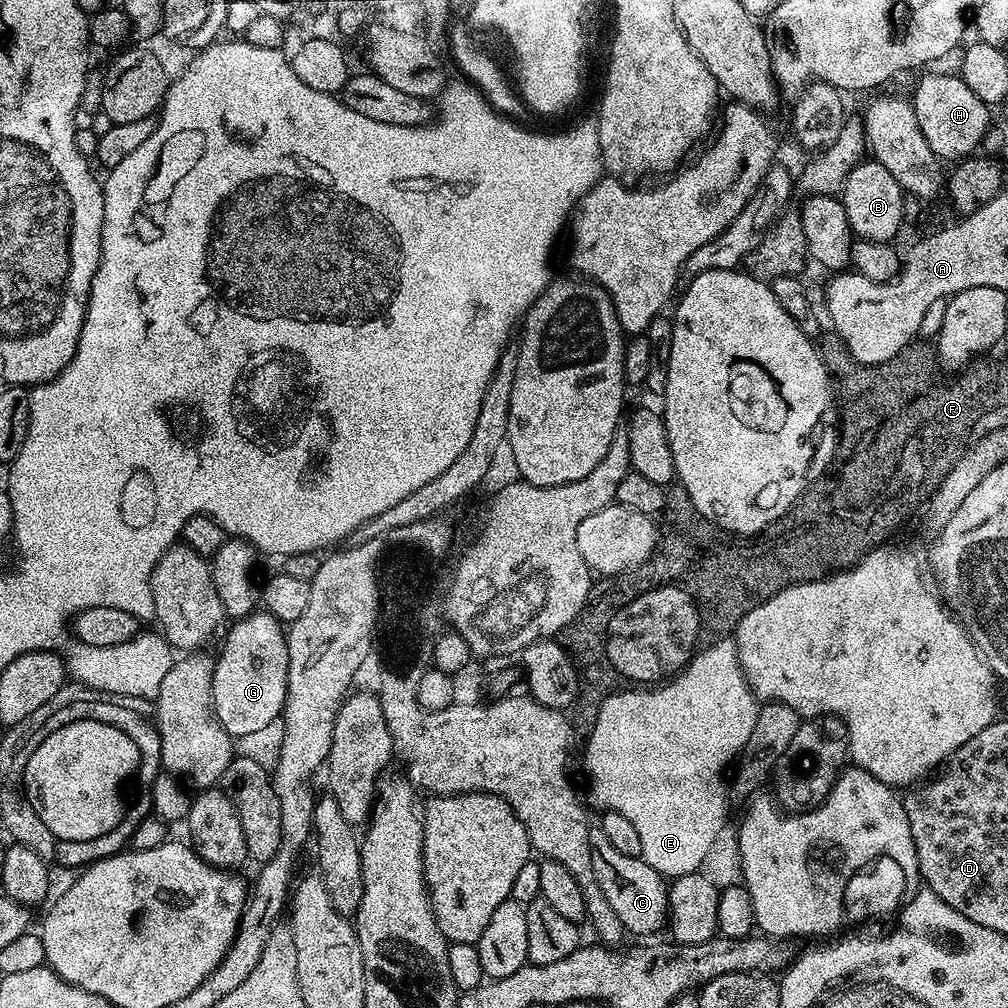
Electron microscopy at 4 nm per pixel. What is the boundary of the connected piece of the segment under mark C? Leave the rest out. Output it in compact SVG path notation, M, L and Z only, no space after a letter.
M598 826L590 827L590 846L594 858L594 870L606 894L606 902L614 906L614 914L622 918L625 933L636 936L648 936L660 927L665 927L668 918L668 889L665 877L655 872L639 855L614 850L610 838L602 834Z

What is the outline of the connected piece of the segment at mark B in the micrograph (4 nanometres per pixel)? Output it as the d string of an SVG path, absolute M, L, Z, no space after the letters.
M865 158L856 164L854 170L850 170L842 189L846 218L852 227L853 237L883 244L895 241L900 227L906 224L903 218L904 195L905 191L894 174L890 174L890 170L886 170L886 166L877 160Z

